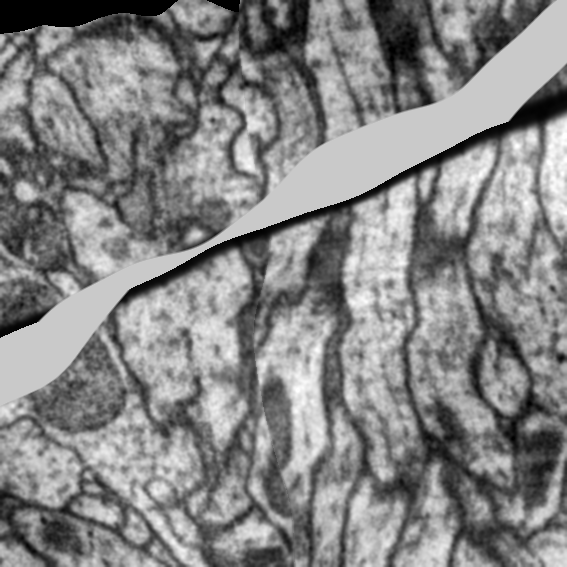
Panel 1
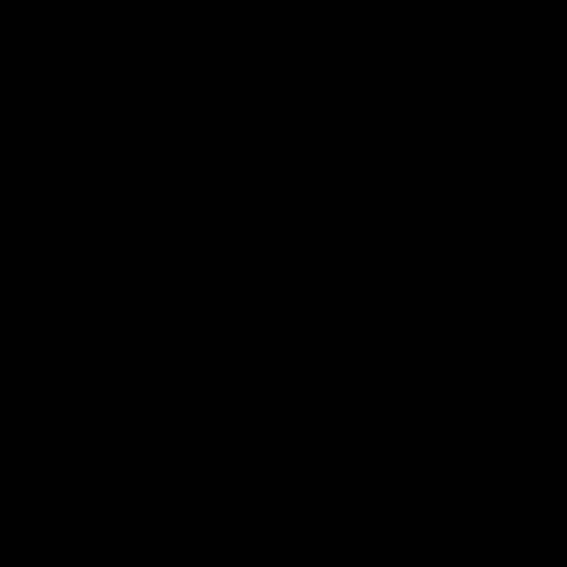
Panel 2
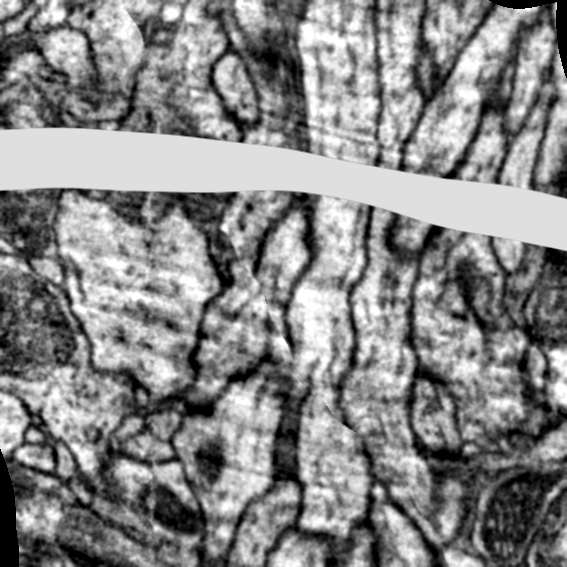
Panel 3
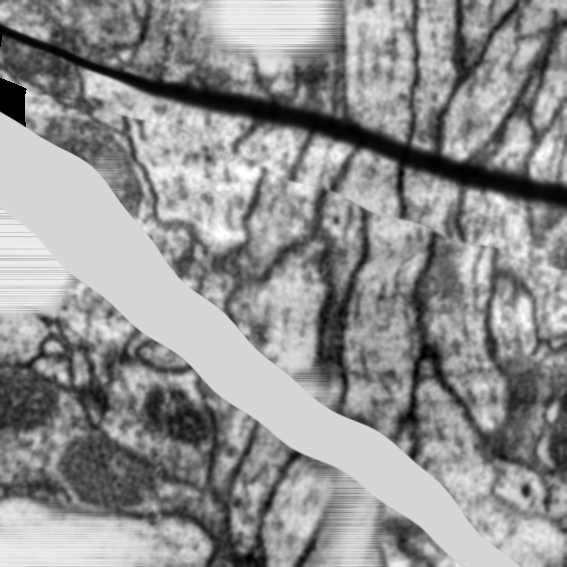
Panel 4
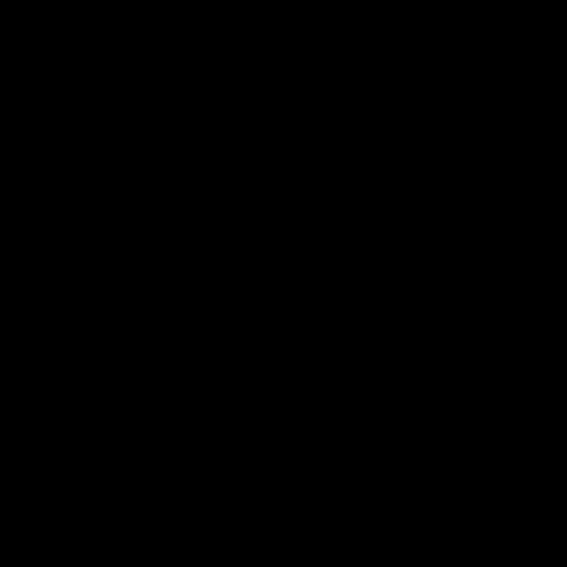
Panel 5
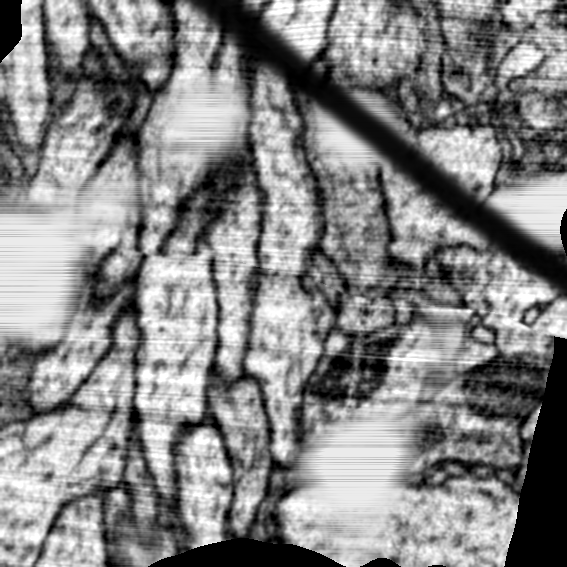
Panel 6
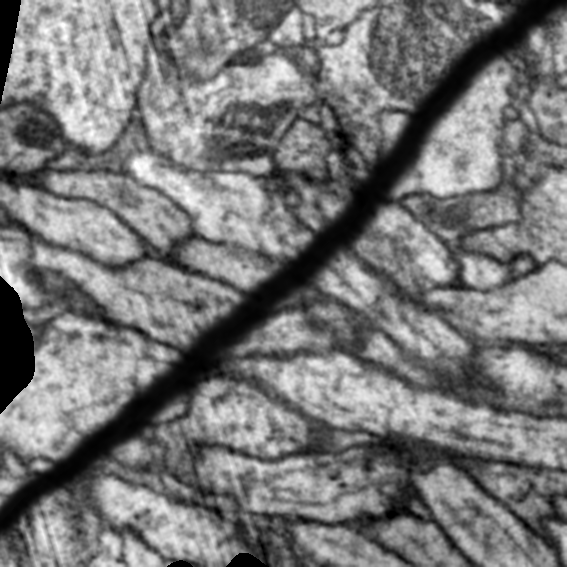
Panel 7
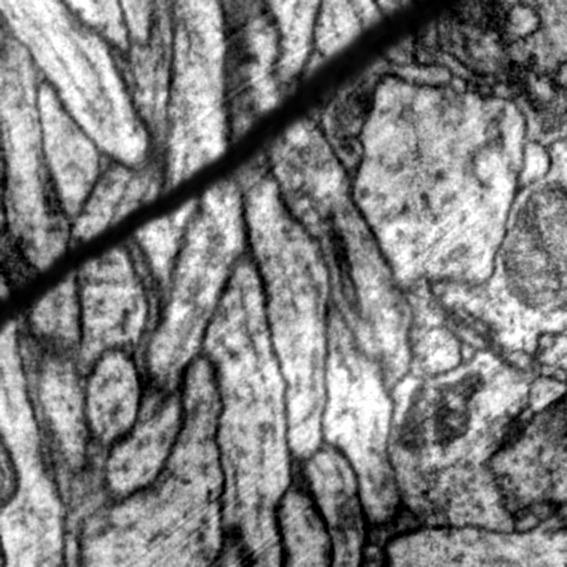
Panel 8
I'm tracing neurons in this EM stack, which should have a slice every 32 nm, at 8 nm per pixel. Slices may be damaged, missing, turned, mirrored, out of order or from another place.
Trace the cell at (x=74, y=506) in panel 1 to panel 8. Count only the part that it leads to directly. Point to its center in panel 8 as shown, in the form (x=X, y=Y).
(x=545, y=391)

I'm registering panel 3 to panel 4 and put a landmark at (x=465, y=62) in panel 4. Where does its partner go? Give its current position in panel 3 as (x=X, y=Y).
(x=432, y=84)

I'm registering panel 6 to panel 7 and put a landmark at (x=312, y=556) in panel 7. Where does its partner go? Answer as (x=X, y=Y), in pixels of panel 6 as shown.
(x=10, y=130)

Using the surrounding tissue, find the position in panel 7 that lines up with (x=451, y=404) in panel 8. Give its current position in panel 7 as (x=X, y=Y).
(x=258, y=119)

